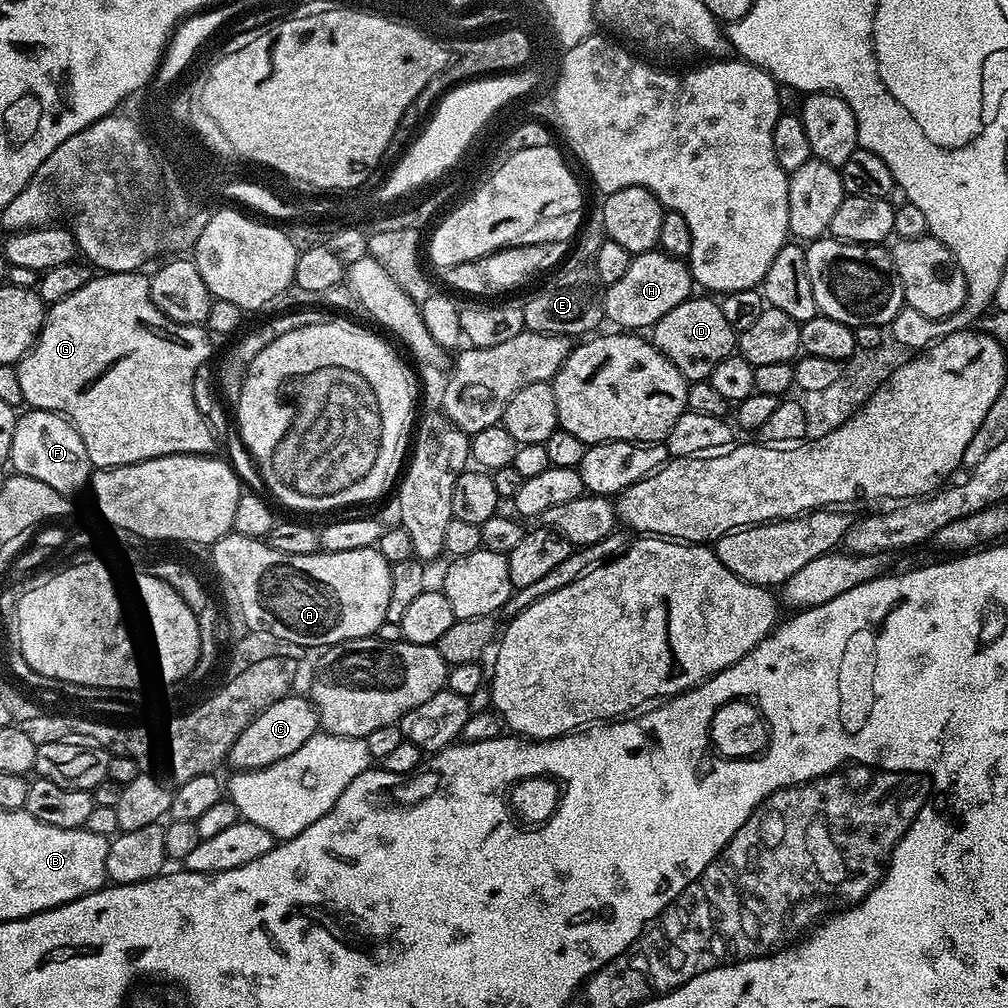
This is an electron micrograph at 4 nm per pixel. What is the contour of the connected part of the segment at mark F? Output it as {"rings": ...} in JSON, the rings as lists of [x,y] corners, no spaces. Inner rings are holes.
{"rings":[[[28,410],[17,419],[14,426],[14,442],[10,446],[10,468],[17,476],[29,476],[50,486],[50,490],[71,497],[80,487],[89,483],[94,471],[86,446],[78,430],[65,416],[56,412]]]}

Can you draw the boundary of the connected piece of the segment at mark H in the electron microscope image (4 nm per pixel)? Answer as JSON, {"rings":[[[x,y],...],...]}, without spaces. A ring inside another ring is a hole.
{"rings":[[[659,250],[642,252],[633,255],[626,274],[622,274],[618,282],[603,289],[604,320],[616,324],[612,326],[620,330],[648,330],[662,318],[662,314],[674,310],[674,306],[689,299],[693,292],[692,269],[684,260]]]}

